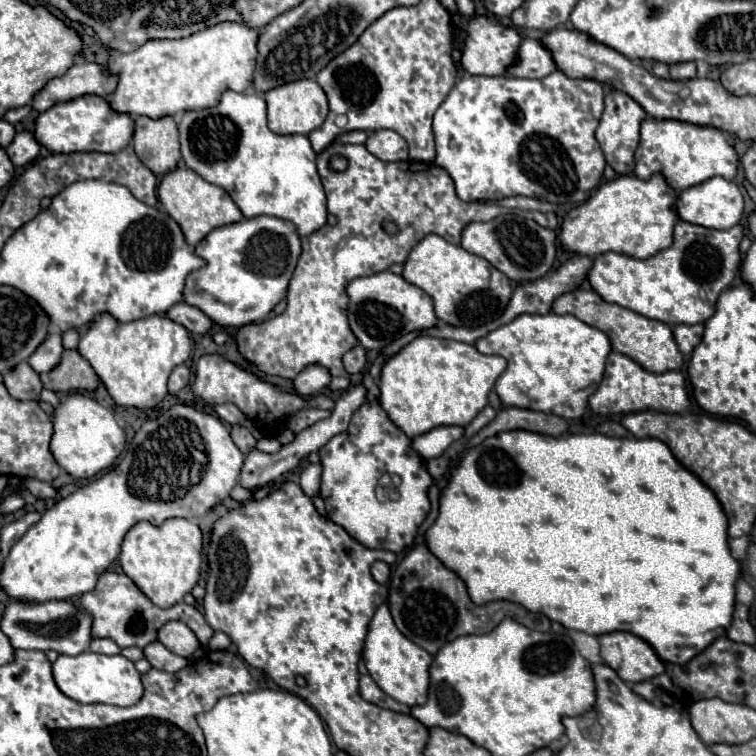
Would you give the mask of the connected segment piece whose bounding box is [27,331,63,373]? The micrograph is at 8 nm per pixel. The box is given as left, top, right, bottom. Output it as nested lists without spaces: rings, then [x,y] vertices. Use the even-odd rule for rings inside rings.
[[[57,331],[49,333],[49,339],[45,339],[45,343],[41,343],[41,347],[27,361],[37,373],[47,373],[61,361],[61,353],[63,353],[63,343],[61,343],[61,333]]]

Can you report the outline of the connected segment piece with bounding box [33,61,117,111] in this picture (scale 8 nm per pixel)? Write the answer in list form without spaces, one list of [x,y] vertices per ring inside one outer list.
[[[75,63],[65,75],[51,79],[33,99],[33,109],[47,111],[57,103],[65,103],[83,95],[109,97],[117,87],[117,75],[99,63]]]

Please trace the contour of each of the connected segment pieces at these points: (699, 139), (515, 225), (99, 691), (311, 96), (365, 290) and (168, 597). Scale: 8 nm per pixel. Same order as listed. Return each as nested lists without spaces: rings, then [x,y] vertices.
[[[645,117],[641,123],[641,141],[635,151],[635,175],[649,179],[653,173],[667,177],[667,183],[675,189],[689,189],[715,175],[733,179],[737,175],[739,159],[735,149],[727,143],[725,133],[715,127],[701,127],[675,119]]]
[[[499,215],[487,223],[469,223],[469,227],[463,231],[461,247],[473,255],[487,259],[509,279],[523,283],[549,273],[557,255],[557,233],[537,225],[533,219],[519,215]]]
[[[85,651],[81,655],[59,655],[53,663],[53,677],[57,687],[71,699],[79,703],[107,703],[117,707],[135,705],[143,697],[141,675],[133,661],[123,655],[99,655]]]
[[[299,79],[299,81],[283,83],[275,89],[269,89],[265,93],[265,101],[267,101],[269,129],[281,135],[293,135],[293,133],[309,135],[311,131],[319,129],[327,117],[327,97],[319,87],[319,83],[311,79]]]
[[[381,271],[369,277],[361,277],[349,283],[349,325],[357,335],[359,343],[367,351],[379,351],[397,341],[399,337],[425,329],[435,327],[437,317],[433,311],[433,299],[413,283],[405,281],[401,275],[391,271]]]
[[[167,519],[161,527],[153,527],[147,521],[141,521],[129,529],[121,545],[121,567],[127,577],[137,583],[137,587],[157,605],[171,607],[197,585],[201,575],[203,559],[203,533],[197,523],[189,519]]]

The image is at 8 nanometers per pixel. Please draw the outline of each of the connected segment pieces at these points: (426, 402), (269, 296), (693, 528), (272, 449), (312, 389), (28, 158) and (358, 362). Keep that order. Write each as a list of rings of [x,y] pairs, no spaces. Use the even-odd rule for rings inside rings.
[[[417,337],[383,365],[379,403],[411,439],[439,425],[465,427],[487,405],[487,395],[505,367],[507,361],[501,355],[483,355],[469,343]]]
[[[257,215],[213,229],[195,253],[207,261],[205,269],[193,271],[185,281],[185,301],[199,307],[221,327],[243,327],[263,321],[285,299],[289,279],[301,255],[301,237],[291,221]]]
[[[505,431],[501,435],[495,435],[495,437],[489,437],[485,439],[481,445],[469,449],[463,453],[459,465],[451,471],[451,479],[447,483],[447,487],[443,489],[441,493],[441,507],[439,507],[439,517],[437,521],[429,527],[425,539],[427,539],[427,545],[429,549],[433,551],[433,555],[437,555],[449,569],[457,571],[457,575],[461,575],[461,579],[465,581],[467,589],[469,589],[469,597],[473,599],[473,603],[477,605],[485,605],[489,601],[497,601],[497,599],[505,599],[505,601],[513,601],[513,603],[519,603],[523,605],[525,609],[529,611],[535,611],[535,613],[543,613],[547,615],[549,619],[561,623],[563,627],[567,629],[575,629],[575,631],[583,631],[583,633],[591,633],[591,635],[601,635],[601,633],[611,633],[611,631],[629,631],[637,637],[641,637],[643,641],[647,641],[655,653],[663,659],[663,661],[669,661],[669,663],[687,663],[689,659],[693,659],[693,655],[701,653],[709,643],[713,643],[717,637],[711,637],[711,633],[715,631],[725,631],[729,625],[731,625],[731,619],[733,619],[733,611],[735,611],[735,583],[741,575],[741,567],[739,567],[739,561],[731,555],[731,549],[729,549],[729,543],[727,543],[727,515],[719,503],[719,499],[715,497],[715,493],[697,477],[693,475],[691,471],[687,471],[683,465],[679,465],[679,461],[673,457],[671,449],[659,441],[659,439],[633,439],[633,437],[625,437],[625,439],[619,439],[619,437],[607,437],[607,435],[593,432],[590,434],[573,434],[566,433],[561,437],[549,437],[549,435],[539,435],[539,433],[531,433],[531,431]]]
[[[263,437],[257,441],[256,449],[266,453],[277,453],[281,449],[281,443],[274,437]]]
[[[309,365],[305,367],[297,377],[295,377],[295,391],[299,395],[317,395],[321,391],[325,391],[331,383],[331,373],[329,369],[321,367],[321,365]]]
[[[21,131],[7,145],[7,155],[11,157],[15,167],[25,167],[39,155],[39,149],[41,149],[41,145],[37,143],[35,135],[31,131]]]
[[[361,345],[353,347],[353,349],[343,357],[343,365],[345,365],[345,371],[347,371],[349,375],[359,373],[359,371],[365,367],[365,363],[367,363],[367,359],[365,359],[365,349],[363,349]]]

